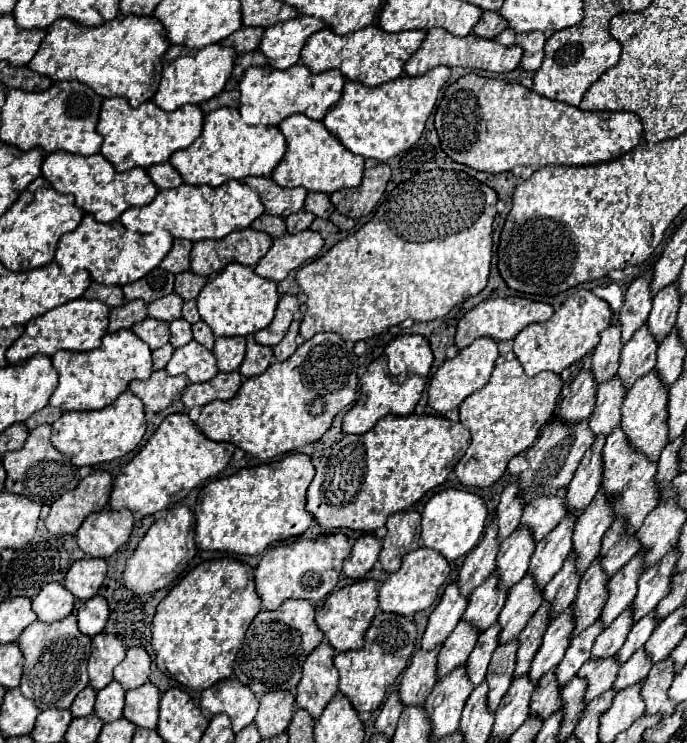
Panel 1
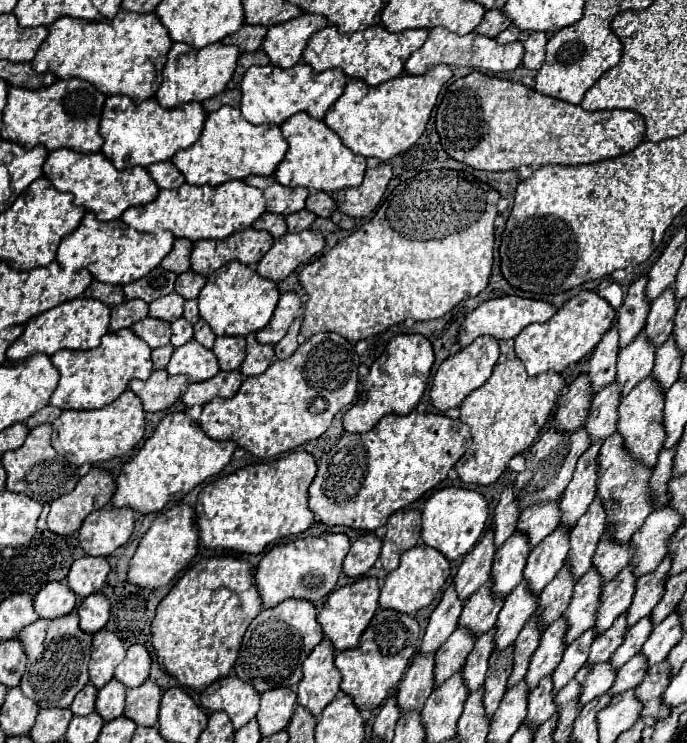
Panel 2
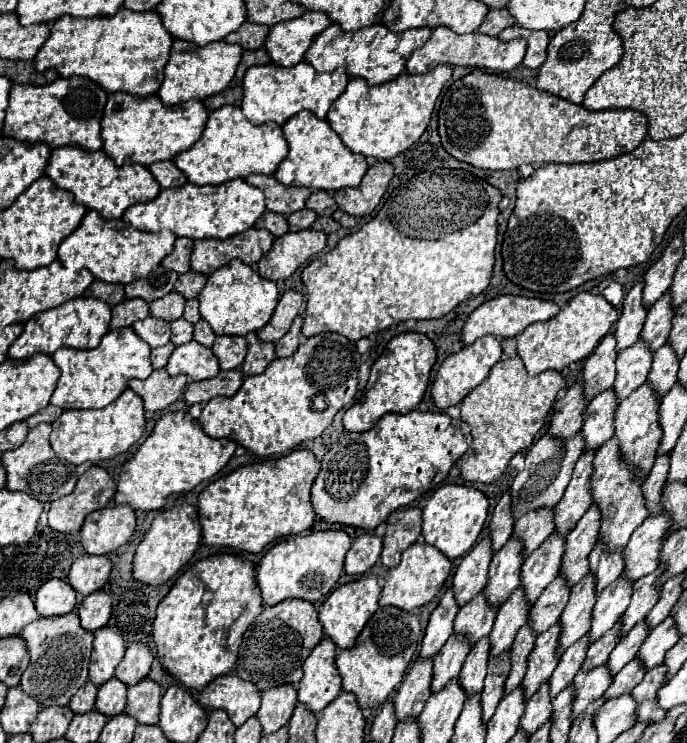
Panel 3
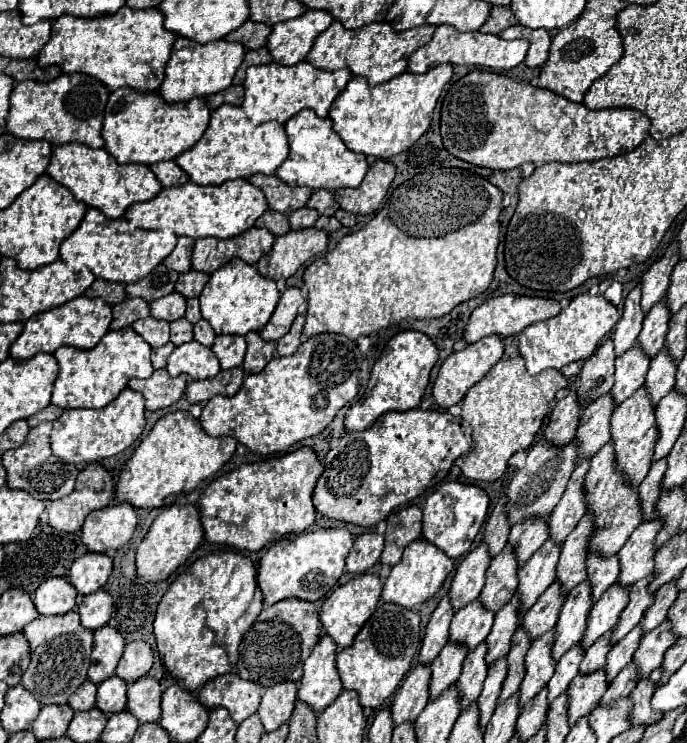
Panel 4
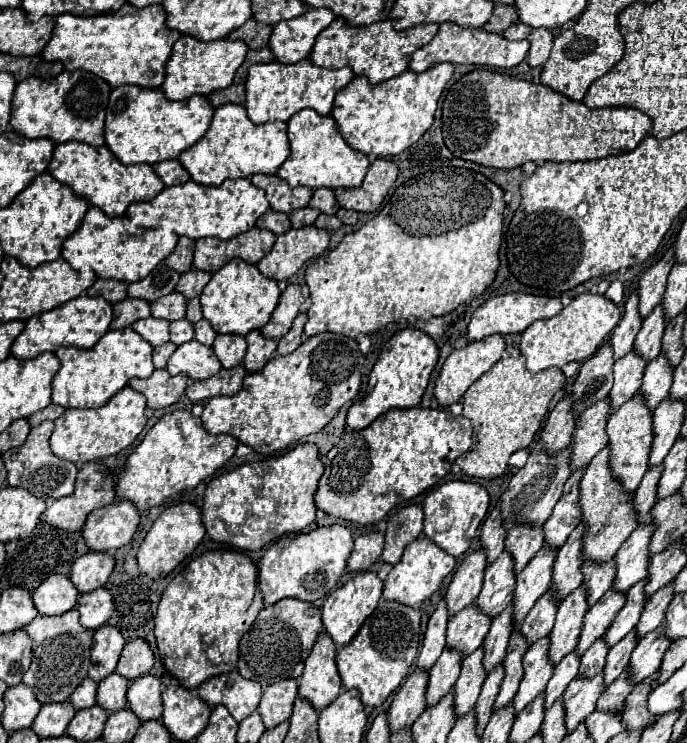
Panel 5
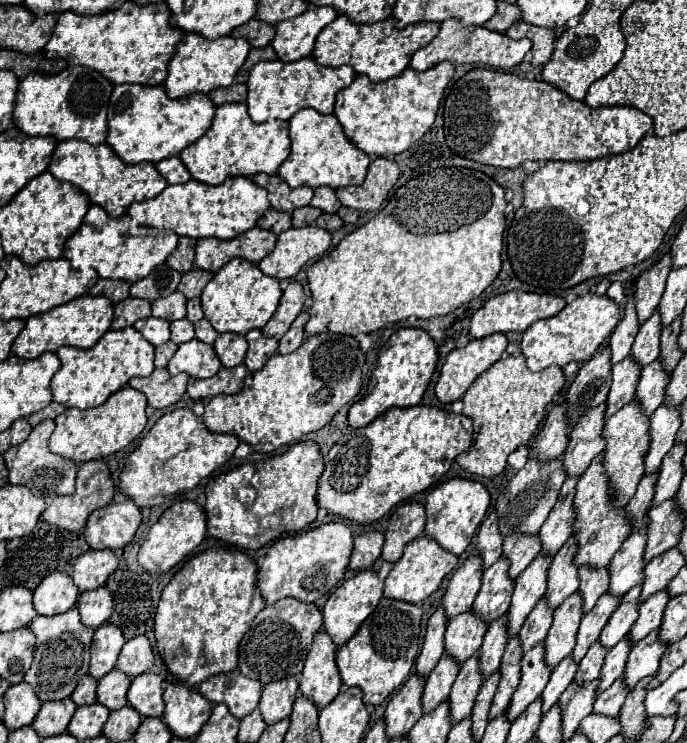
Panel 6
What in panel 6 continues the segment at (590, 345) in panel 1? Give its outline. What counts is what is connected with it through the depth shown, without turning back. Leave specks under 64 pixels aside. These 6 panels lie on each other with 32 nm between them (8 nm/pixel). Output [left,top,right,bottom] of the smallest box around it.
[522,294,620,372]

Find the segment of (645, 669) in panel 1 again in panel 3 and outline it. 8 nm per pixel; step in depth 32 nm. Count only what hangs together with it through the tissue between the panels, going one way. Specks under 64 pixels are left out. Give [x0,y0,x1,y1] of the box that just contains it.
[606,656,644,698]

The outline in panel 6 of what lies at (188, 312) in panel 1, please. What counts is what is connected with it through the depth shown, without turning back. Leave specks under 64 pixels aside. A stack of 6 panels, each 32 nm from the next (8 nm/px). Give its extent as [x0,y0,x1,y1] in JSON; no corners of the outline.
[186,298,204,322]

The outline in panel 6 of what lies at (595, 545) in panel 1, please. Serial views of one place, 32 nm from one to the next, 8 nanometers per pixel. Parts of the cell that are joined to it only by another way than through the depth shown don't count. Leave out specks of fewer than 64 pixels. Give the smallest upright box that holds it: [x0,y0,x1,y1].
[546,536,578,608]

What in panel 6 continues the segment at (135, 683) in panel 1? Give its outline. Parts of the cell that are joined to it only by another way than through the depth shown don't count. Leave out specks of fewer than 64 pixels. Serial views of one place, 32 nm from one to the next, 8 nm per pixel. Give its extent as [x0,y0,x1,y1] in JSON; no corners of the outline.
[116,636,154,678]

